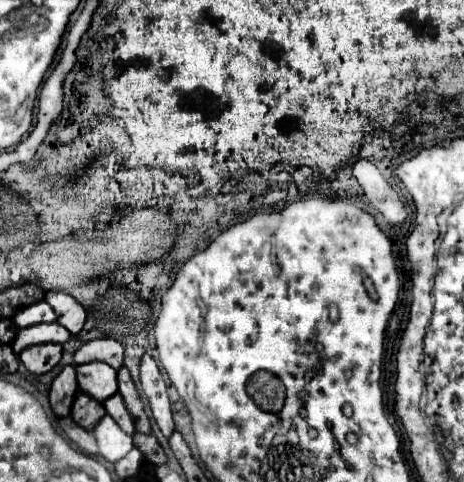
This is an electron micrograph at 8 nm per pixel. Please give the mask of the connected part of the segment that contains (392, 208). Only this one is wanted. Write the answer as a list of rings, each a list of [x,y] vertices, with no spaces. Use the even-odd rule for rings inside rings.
[[[357,159],[353,165],[353,175],[359,181],[369,203],[377,211],[381,211],[381,215],[385,217],[389,225],[397,225],[405,221],[407,211],[403,207],[403,201],[399,199],[397,191],[385,181],[381,171],[371,161]]]

